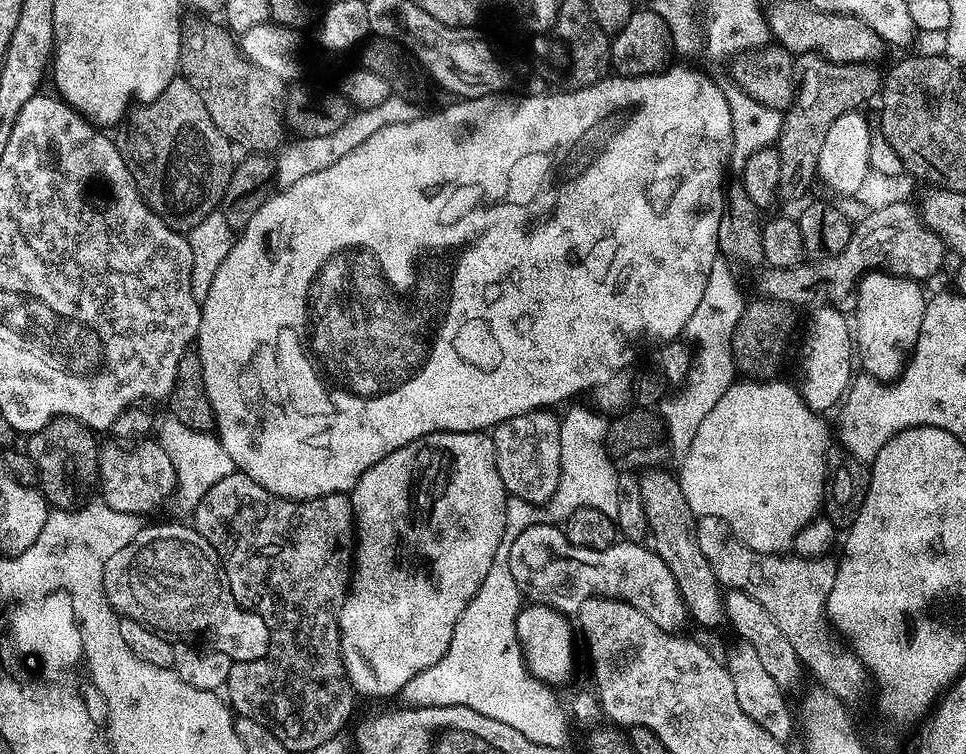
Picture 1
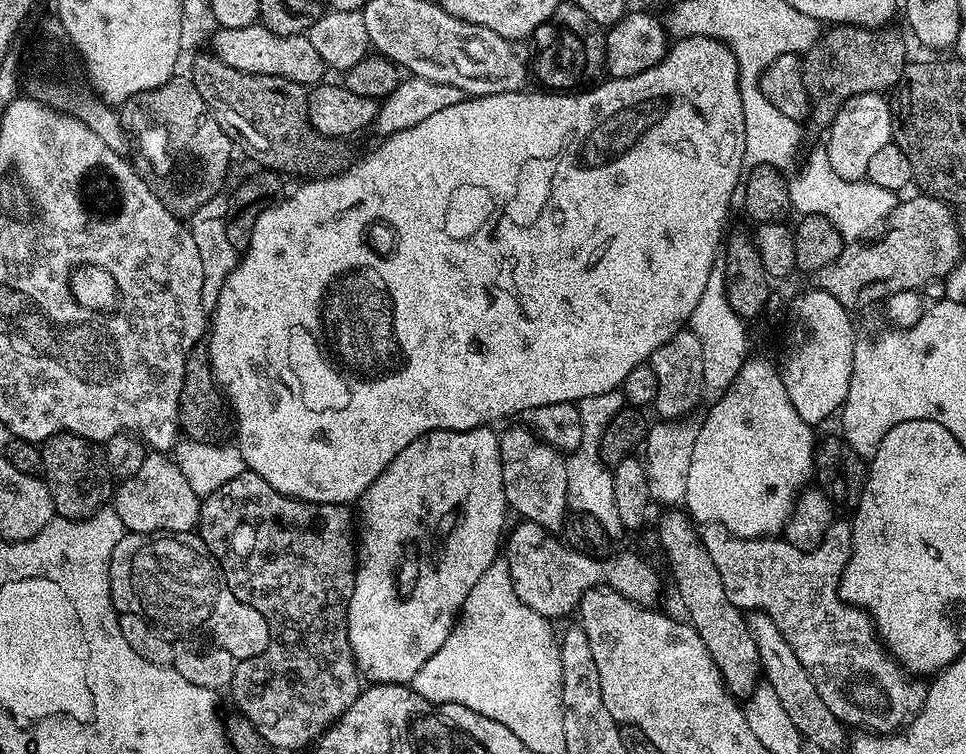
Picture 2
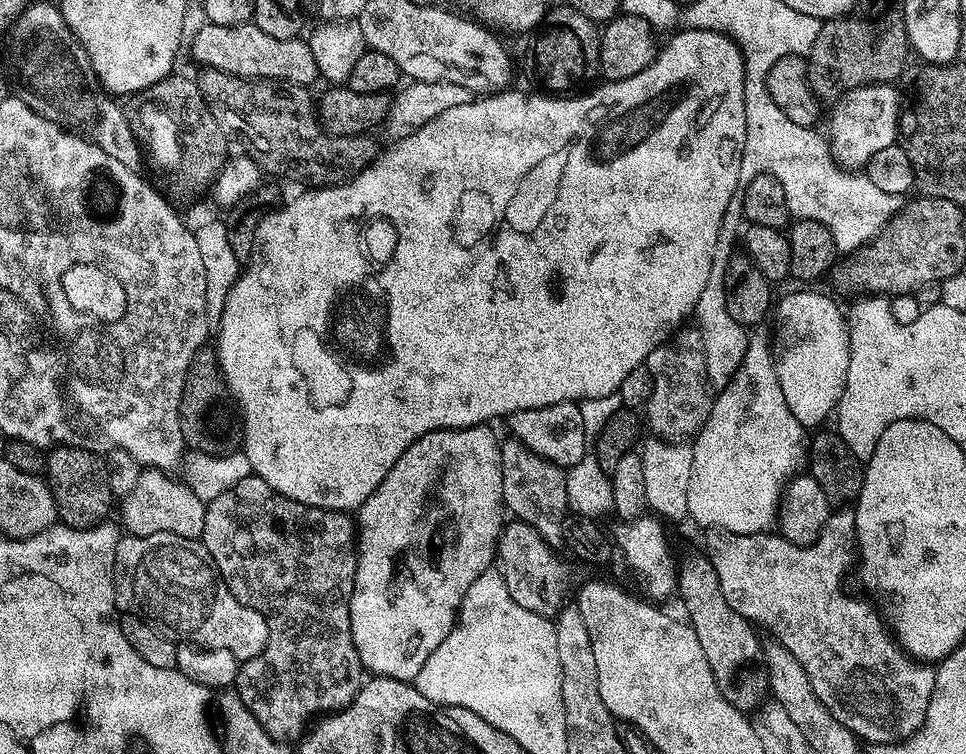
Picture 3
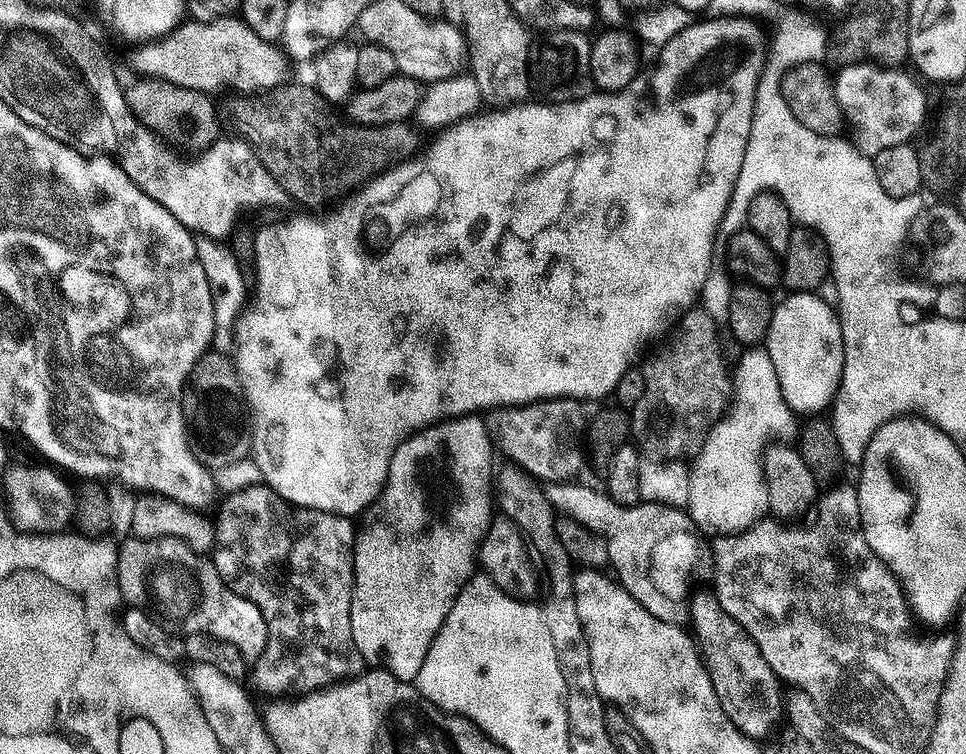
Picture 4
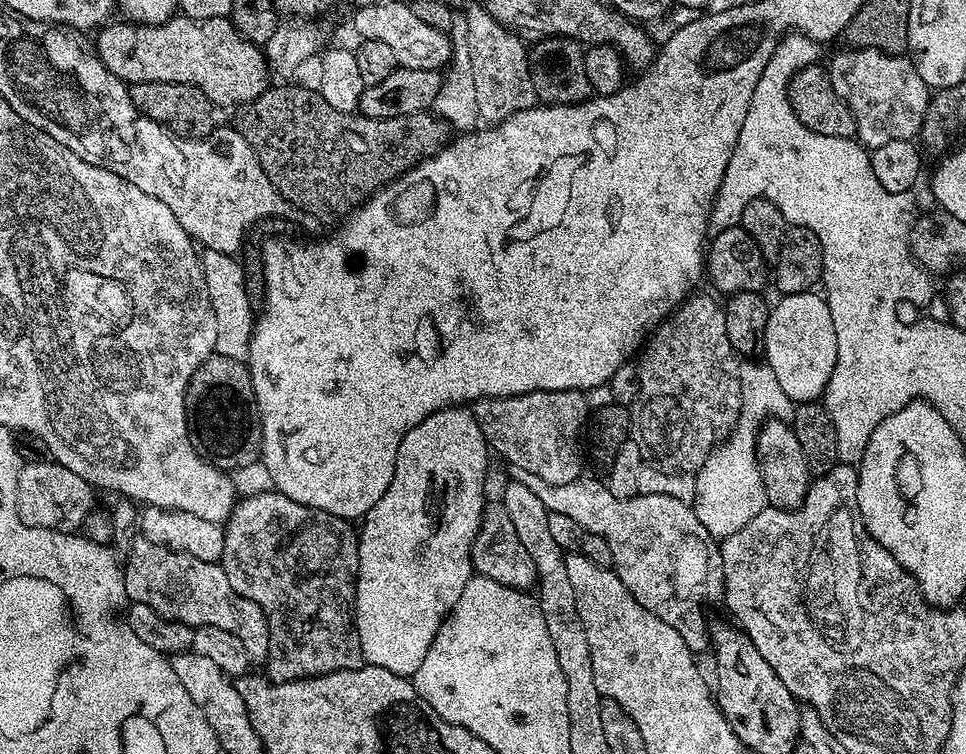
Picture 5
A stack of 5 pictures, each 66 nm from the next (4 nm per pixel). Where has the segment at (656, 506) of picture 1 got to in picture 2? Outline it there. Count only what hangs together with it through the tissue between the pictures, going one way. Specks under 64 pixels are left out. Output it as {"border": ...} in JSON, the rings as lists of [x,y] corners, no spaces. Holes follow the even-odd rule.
{"border":[[[668,510],[655,525],[660,535],[660,548],[668,559],[668,568],[672,571],[672,580],[676,583],[676,592],[688,611],[687,623],[702,638],[710,658],[718,666],[724,687],[728,693],[737,698],[747,698],[755,691],[762,680],[762,669],[758,658],[758,646],[754,646],[754,638],[748,629],[745,613],[726,598],[726,590],[722,586],[722,577],[710,554],[706,554],[706,546],[700,540],[697,525],[684,510]]]}

